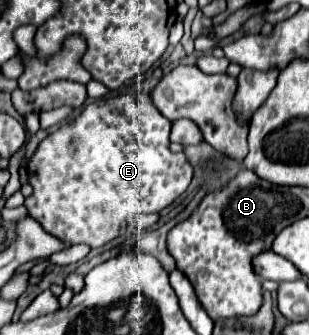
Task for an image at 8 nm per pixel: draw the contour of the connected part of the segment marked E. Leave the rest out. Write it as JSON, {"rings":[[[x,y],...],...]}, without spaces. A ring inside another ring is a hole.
{"rings":[[[148,95],[102,97],[88,103],[74,121],[62,125],[38,145],[28,163],[34,193],[24,205],[46,233],[70,245],[106,245],[116,239],[138,213],[160,211],[188,189],[194,169],[184,153],[170,151],[170,125],[172,121],[158,113]]]}

